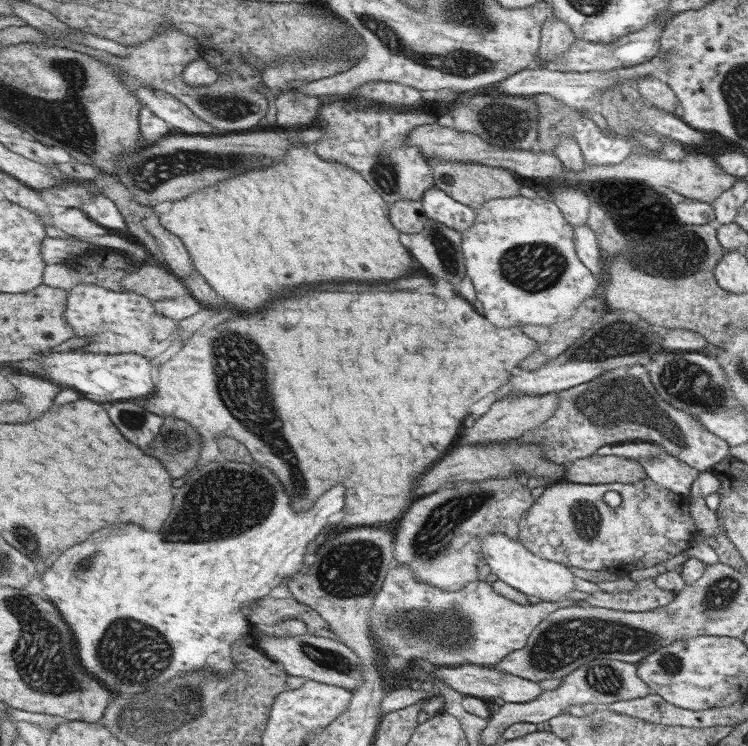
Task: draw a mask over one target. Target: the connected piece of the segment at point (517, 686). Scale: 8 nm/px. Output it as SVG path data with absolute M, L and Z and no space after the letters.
M463 664L455 668L437 668L435 676L437 680L445 682L455 692L461 692L463 696L473 696L473 698L487 698L489 704L491 704L491 698L501 698L503 702L513 702L513 704L525 704L525 702L535 702L543 694L543 688L539 684L533 684L523 678L515 678L511 674L499 674L495 666Z

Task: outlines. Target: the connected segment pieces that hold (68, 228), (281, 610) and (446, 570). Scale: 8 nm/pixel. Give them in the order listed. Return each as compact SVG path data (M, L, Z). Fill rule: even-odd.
M67 206L65 212L55 214L53 216L53 226L63 230L69 236L75 236L75 238L91 238L91 236L107 234L105 226L101 226L89 214L85 214L79 208L73 208L73 206Z
M263 598L263 600L257 600L251 608L245 610L245 616L253 622L253 624L267 624L267 626L273 626L275 622L283 620L283 618L299 618L301 622L307 624L309 630L315 630L315 628L327 628L325 620L321 620L321 616L305 606L305 604L299 604L297 600L289 600L289 598Z
M493 476L487 480L457 480L451 488L439 488L415 500L395 526L395 562L411 566L417 582L441 590L461 590L469 582L483 582L489 576L485 560L475 556L477 538L489 532L503 532L517 540L519 520L533 506L529 488L515 476Z

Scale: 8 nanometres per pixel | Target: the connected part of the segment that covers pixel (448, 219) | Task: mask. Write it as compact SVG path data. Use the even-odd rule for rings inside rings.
M435 186L431 190L427 190L419 202L421 202L421 208L427 218L433 218L457 232L463 232L465 228L469 228L469 224L473 220L473 208L467 208L467 206L451 200L449 196L445 196L445 192L437 190Z

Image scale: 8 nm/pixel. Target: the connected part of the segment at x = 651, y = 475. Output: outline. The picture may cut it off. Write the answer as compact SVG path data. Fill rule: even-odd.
M659 452L659 454L651 454L647 458L635 458L641 466L643 466L643 472L649 480L653 480L655 484L667 488L669 492L677 494L677 496L683 496L687 498L689 492L691 492L691 486L695 482L695 478L701 474L697 468L685 464L683 460L671 456L671 454L665 454L665 452Z

